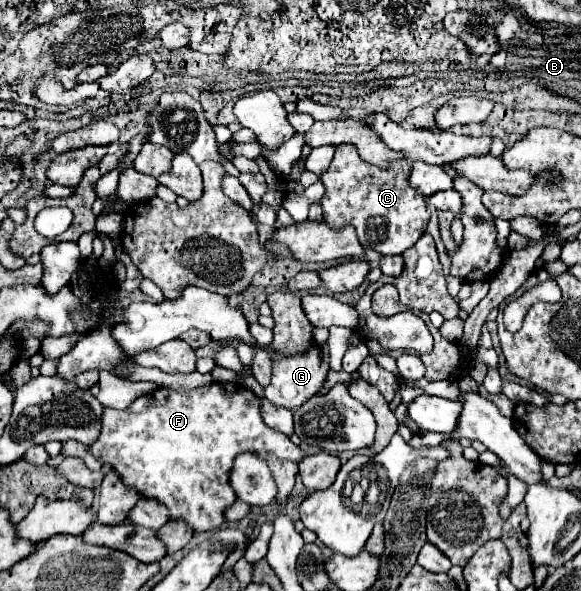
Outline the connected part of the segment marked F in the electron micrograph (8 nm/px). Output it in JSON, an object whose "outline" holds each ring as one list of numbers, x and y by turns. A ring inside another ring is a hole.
{"outline":[[211,383,191,391,157,387,155,391,137,397,127,409,105,407,101,417,101,435,87,447,99,463,113,467,127,489,135,489,141,497,165,505,169,521,183,519,195,533,213,531,225,523,225,511,237,499,229,477,239,453,249,451,261,459,273,455,281,461,293,463,301,463,305,457,305,451,293,445,287,435,271,429,263,421,259,397,251,389,235,383]]}

